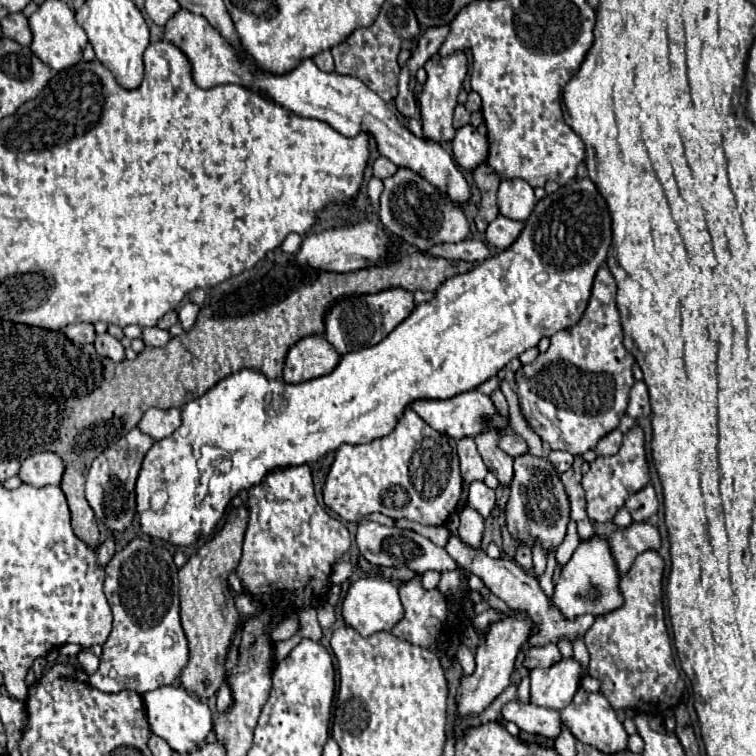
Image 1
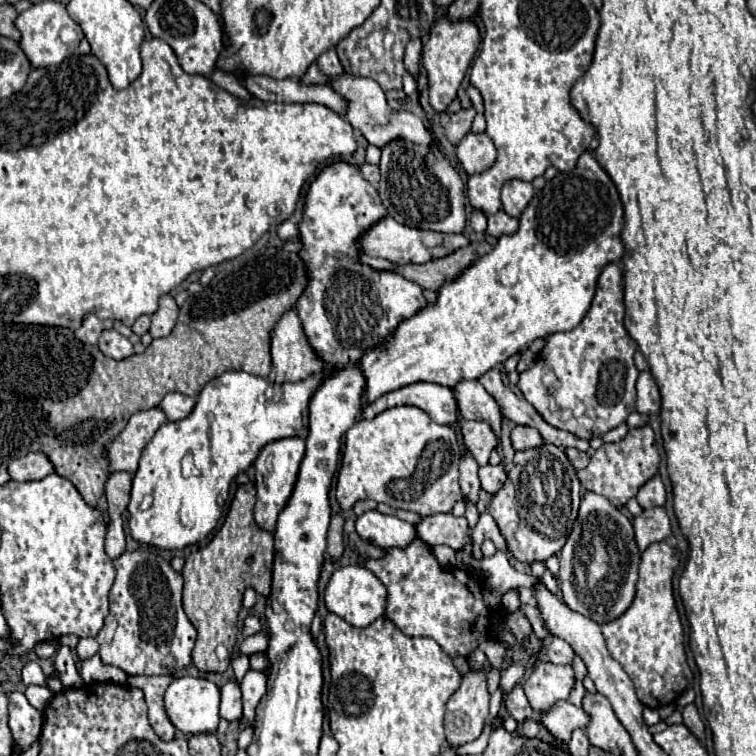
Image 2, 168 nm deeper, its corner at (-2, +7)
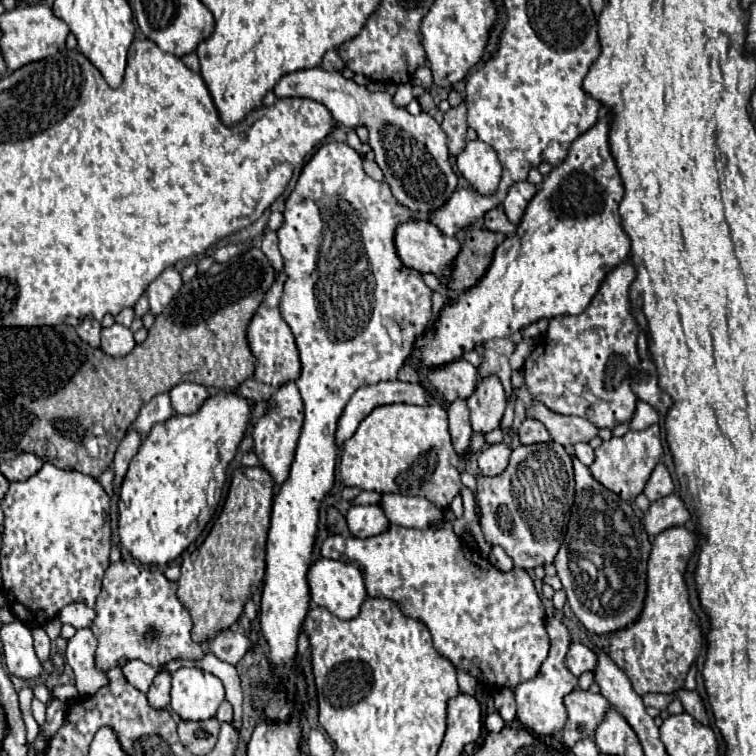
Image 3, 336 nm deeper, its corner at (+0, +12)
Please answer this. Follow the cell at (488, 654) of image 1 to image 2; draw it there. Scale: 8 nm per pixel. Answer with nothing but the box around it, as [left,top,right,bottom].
[445,671,489,747]

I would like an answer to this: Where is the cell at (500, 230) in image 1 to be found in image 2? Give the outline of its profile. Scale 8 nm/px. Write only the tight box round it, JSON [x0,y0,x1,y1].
[487,211,519,237]

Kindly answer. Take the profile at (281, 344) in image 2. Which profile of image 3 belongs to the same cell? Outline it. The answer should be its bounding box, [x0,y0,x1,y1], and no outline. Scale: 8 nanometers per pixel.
[247,278,301,386]

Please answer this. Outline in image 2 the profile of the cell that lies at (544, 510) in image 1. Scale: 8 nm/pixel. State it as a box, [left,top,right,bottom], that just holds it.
[487,443,581,563]

